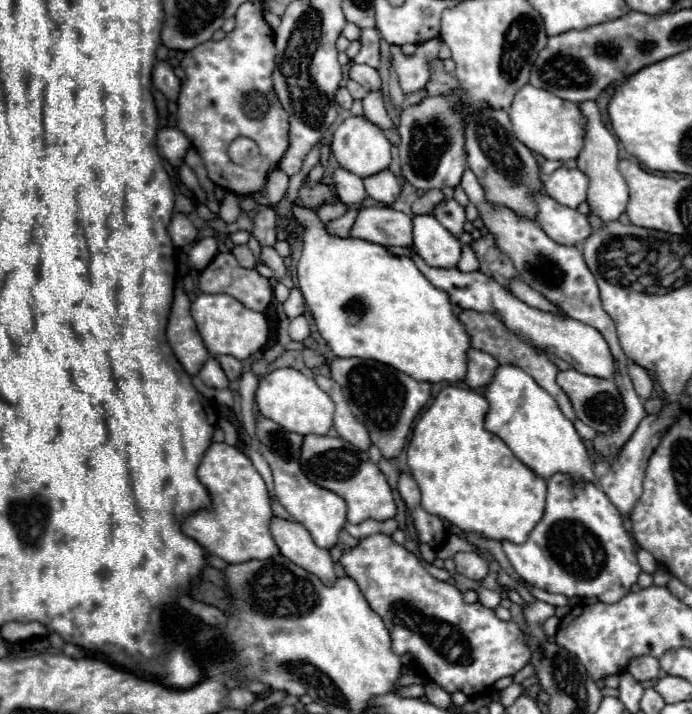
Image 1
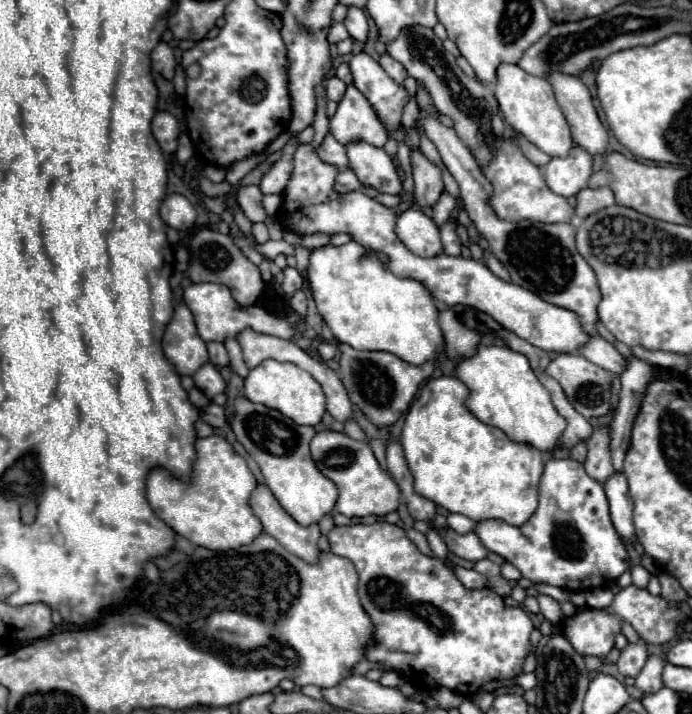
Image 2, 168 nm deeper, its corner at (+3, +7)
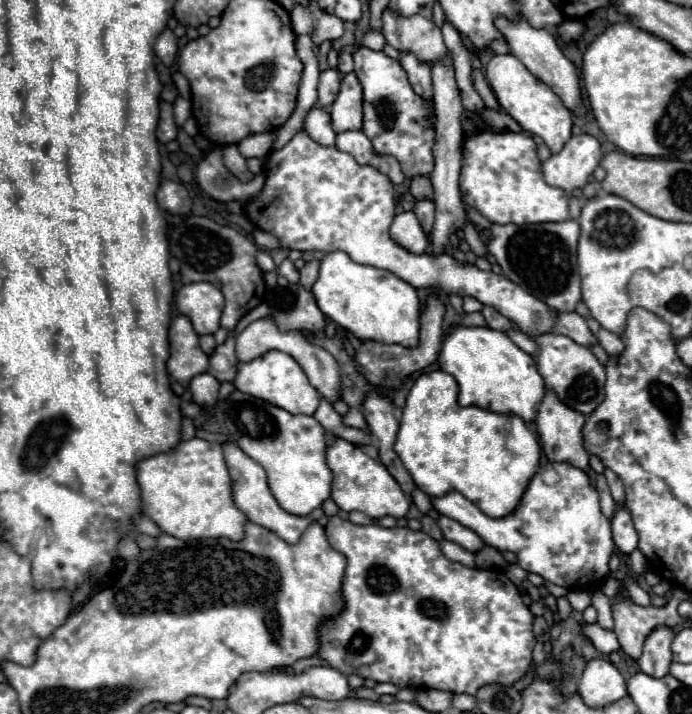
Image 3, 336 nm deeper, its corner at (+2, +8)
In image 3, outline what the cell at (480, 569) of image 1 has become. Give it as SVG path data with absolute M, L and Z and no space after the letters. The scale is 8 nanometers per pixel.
M439 516L439 518L437 518L437 524L439 524L439 528L441 528L445 540L455 542L455 544L463 546L463 548L469 550L469 552L479 552L479 550L485 546L483 540L481 540L471 528L459 524L459 522L453 520L453 518Z

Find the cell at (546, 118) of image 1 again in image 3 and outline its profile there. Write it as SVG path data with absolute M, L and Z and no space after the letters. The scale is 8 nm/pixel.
M495 54L485 66L485 78L493 88L499 104L507 110L511 118L519 122L519 126L535 136L539 136L551 152L559 152L563 144L571 136L571 112L563 106L561 98L541 80L537 80L515 56L511 54Z

